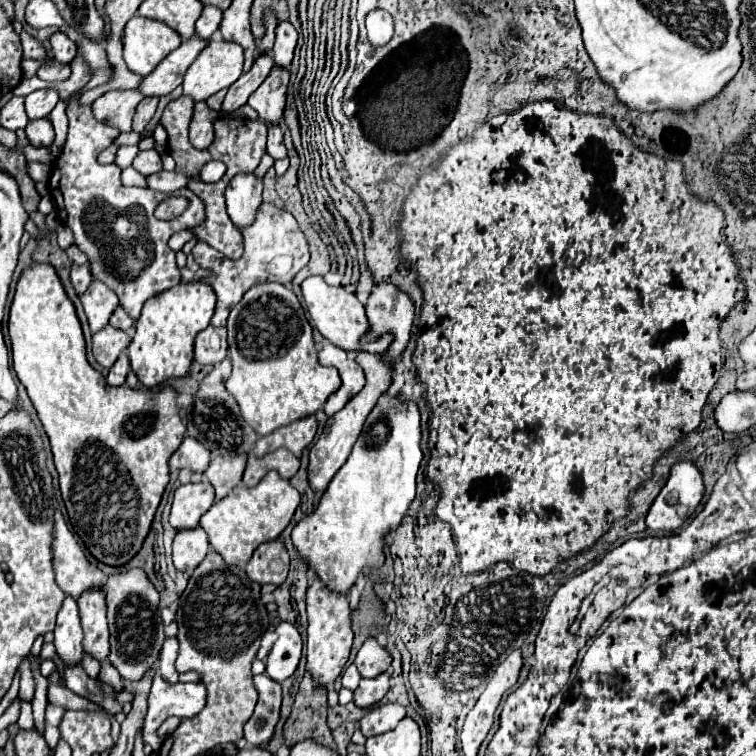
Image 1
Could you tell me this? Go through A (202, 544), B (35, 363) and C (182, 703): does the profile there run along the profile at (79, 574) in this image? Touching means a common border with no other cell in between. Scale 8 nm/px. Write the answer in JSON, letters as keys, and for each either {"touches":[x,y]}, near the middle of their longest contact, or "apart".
{"A":"apart","B":{"touches":[77,538]},"C":"apart"}

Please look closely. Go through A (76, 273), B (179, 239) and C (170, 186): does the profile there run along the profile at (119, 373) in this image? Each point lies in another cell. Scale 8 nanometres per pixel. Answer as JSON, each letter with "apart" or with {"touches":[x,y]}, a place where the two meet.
{"A":"apart","B":"apart","C":"apart"}

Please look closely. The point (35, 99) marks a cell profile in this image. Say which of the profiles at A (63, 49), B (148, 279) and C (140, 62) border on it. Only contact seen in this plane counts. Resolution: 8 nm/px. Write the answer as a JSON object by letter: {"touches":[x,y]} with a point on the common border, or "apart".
{"A":"apart","B":{"touches":[45,88]},"C":"apart"}

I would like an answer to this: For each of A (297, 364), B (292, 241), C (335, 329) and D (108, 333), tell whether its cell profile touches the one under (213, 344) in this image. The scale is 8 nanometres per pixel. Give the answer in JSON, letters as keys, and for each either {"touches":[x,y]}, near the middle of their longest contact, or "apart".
{"A":{"touches":[227,341]},"B":{"touches":[217,326]},"C":"apart","D":"apart"}

